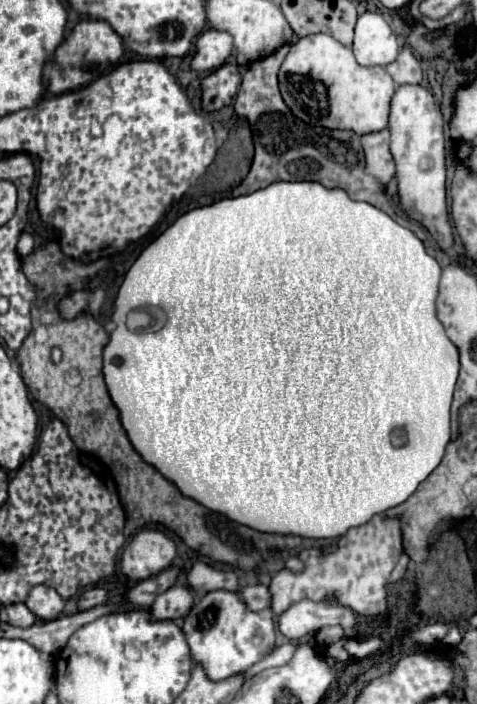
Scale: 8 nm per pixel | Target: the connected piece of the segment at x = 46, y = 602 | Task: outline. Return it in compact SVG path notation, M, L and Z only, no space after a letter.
M34 586L24 602L32 614L36 614L40 620L54 620L60 616L64 608L64 600L60 594L50 586Z

